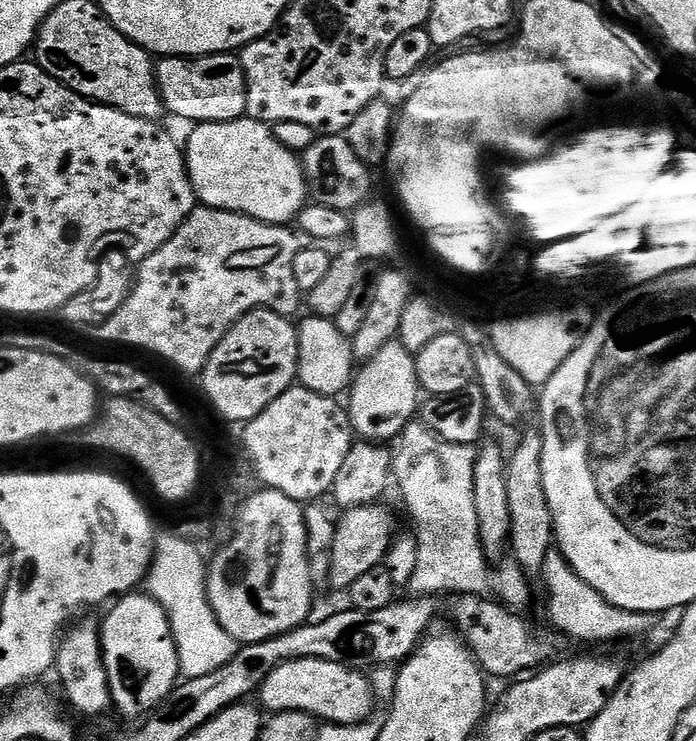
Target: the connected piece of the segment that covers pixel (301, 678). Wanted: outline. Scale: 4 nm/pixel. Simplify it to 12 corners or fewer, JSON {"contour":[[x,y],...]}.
{"contour":[[302,658],[258,693],[269,713],[330,724],[373,715],[372,681],[346,664]]}

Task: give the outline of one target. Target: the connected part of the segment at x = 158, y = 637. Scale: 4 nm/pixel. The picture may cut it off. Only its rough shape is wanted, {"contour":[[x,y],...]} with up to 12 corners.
{"contour":[[125,594],[102,620],[115,711],[143,718],[182,673],[166,610]]}

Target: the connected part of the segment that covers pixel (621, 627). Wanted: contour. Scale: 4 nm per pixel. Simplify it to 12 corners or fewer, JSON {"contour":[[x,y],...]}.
{"contour":[[558,550],[542,579],[552,624],[604,644],[652,632],[657,613],[614,606]]}

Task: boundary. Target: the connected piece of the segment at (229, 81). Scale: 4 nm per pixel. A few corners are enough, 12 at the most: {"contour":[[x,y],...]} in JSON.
{"contour":[[239,55],[165,56],[165,109],[217,124],[247,113]]}

